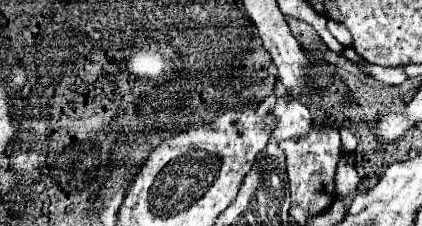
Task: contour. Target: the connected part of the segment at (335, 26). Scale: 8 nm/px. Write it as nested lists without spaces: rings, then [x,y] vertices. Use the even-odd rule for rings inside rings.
[[[328,19],[328,31],[344,45],[344,47],[348,47],[348,49],[354,49],[354,43],[352,43],[352,35],[350,35],[350,31],[342,25],[342,23],[338,23],[338,21],[334,21],[334,19]]]

